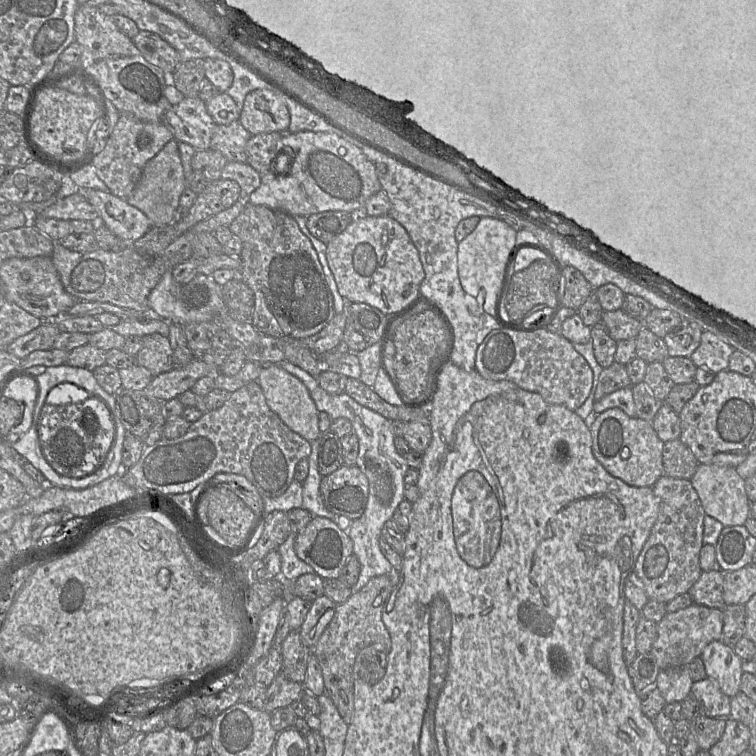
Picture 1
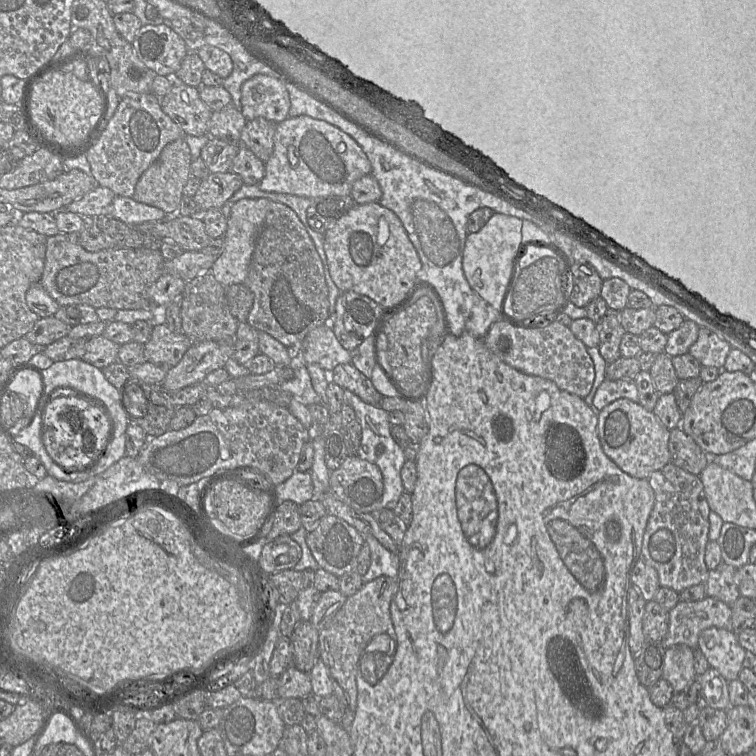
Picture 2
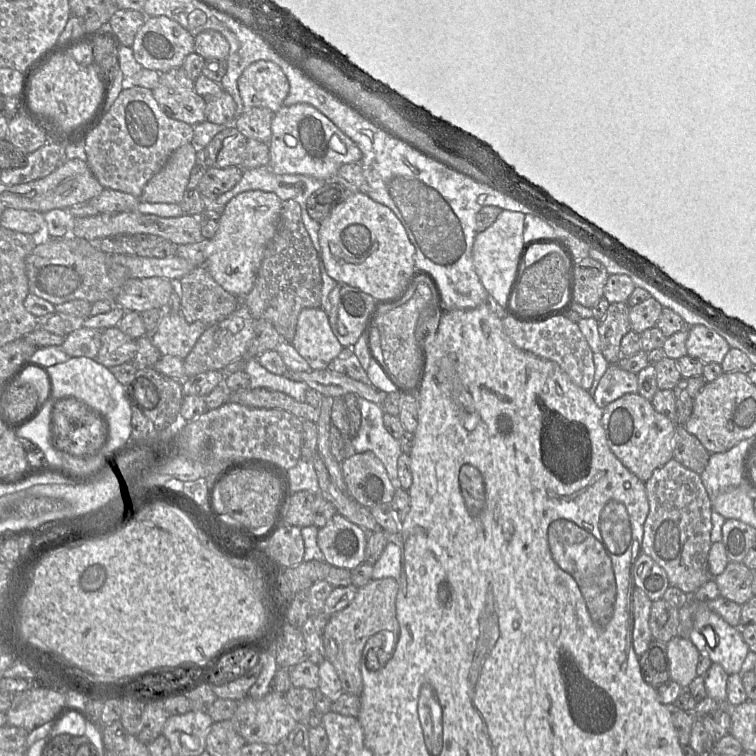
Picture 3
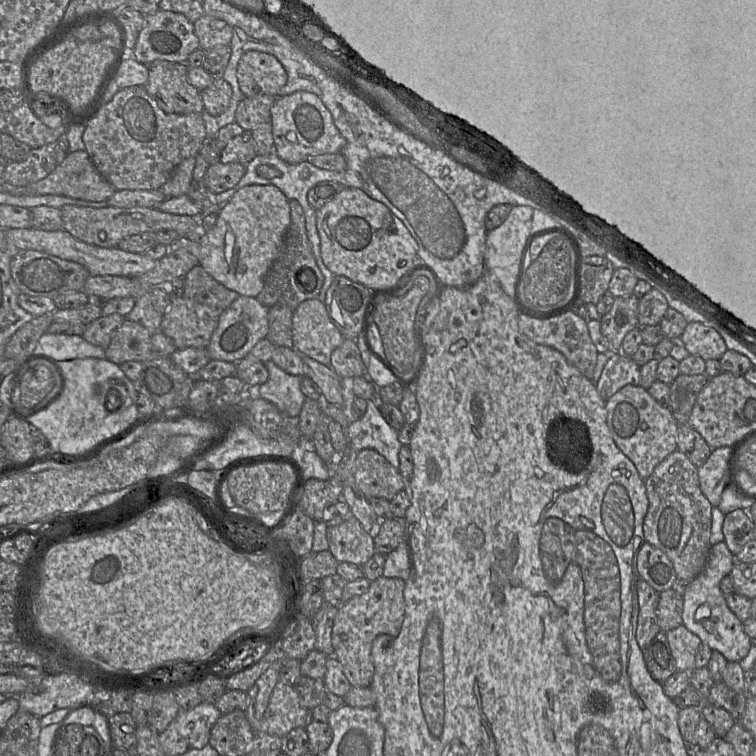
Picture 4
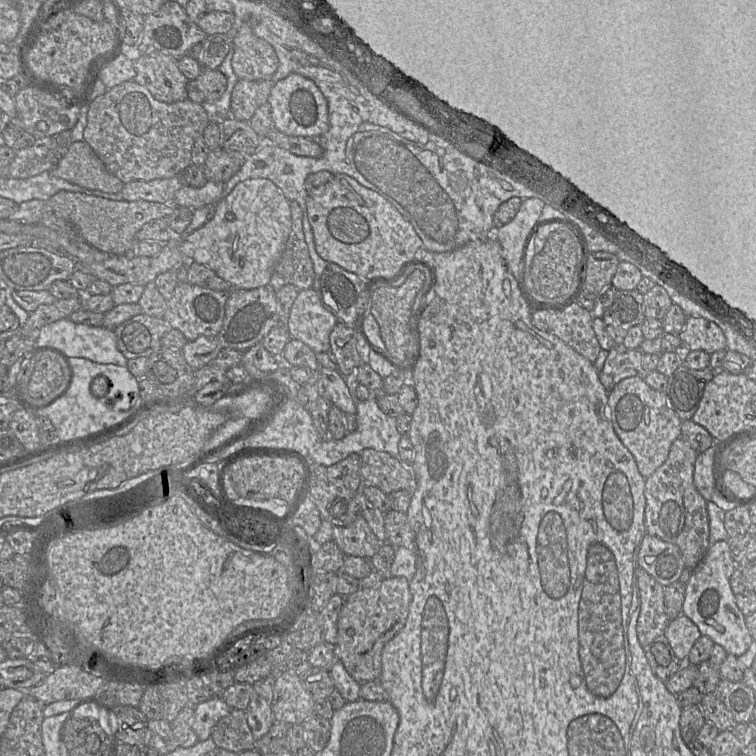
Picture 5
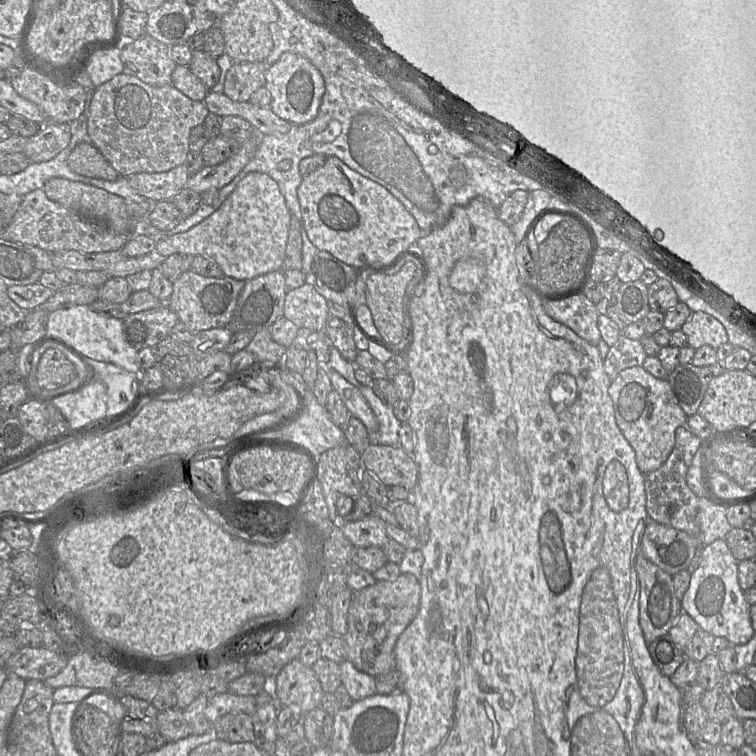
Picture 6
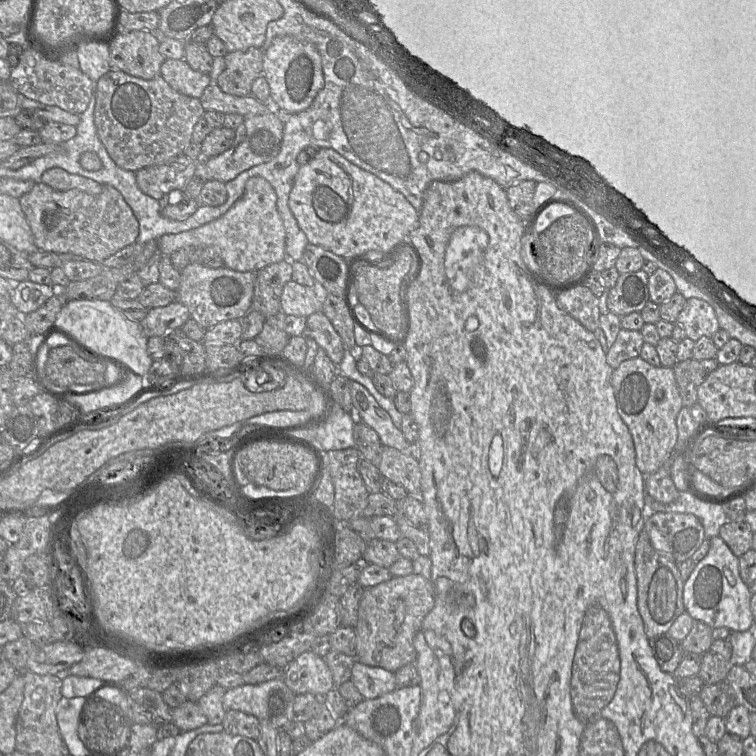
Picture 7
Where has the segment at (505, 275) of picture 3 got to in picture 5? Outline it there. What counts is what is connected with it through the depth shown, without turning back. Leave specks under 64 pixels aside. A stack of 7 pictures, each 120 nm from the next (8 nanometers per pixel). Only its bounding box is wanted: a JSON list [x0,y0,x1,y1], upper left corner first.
[493,198,543,289]

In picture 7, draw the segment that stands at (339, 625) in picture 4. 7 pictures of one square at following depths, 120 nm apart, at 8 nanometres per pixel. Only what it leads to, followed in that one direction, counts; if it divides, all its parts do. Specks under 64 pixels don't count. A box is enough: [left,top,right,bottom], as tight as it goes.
[354,573,434,672]

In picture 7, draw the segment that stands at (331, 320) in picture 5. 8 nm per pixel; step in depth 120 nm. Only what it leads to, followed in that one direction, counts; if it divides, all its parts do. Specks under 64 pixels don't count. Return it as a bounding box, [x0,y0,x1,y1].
[281,280,322,318]

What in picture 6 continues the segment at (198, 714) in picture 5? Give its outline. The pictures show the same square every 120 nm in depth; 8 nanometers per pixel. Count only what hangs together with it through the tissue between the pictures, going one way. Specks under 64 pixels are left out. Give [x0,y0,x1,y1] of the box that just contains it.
[205,692,256,724]

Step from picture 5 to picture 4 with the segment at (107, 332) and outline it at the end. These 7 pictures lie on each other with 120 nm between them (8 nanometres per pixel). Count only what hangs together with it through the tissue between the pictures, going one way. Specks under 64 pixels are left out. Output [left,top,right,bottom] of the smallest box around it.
[33,332,105,364]

